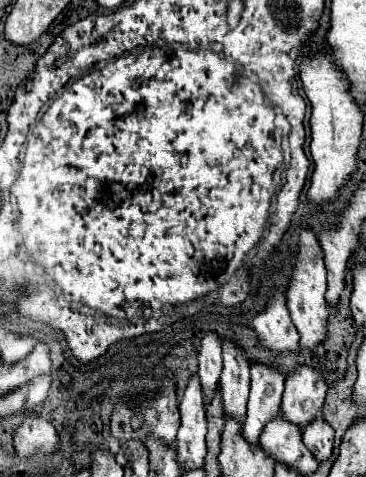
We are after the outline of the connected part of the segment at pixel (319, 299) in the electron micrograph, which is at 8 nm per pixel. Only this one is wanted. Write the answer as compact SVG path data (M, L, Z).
M307 226L299 232L297 258L295 258L295 266L293 266L293 274L291 274L289 290L287 290L287 306L291 312L293 324L299 330L303 348L315 348L317 342L321 342L327 334L329 310L325 302L325 290L327 290L327 272L323 266L323 252L321 252L315 232Z

